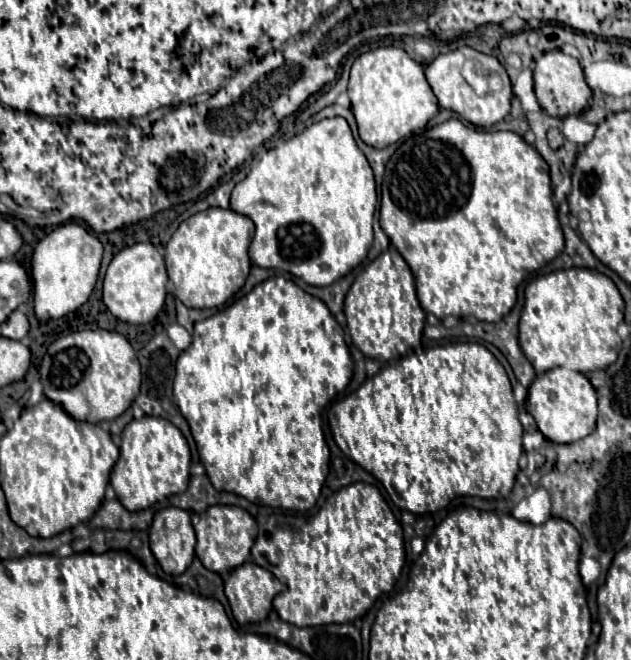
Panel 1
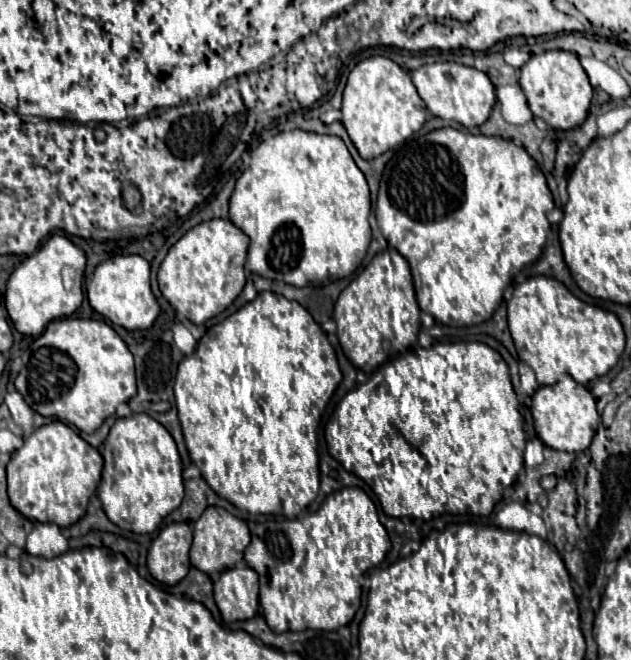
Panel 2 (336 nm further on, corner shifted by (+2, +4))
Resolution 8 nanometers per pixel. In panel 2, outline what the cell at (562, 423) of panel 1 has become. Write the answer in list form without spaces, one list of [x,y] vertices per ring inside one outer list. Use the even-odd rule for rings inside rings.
[[[563,378],[555,386],[541,386],[533,394],[533,420],[535,420],[535,430],[539,438],[543,440],[545,446],[553,450],[563,450],[563,452],[583,452],[589,448],[597,426],[599,426],[599,414],[595,408],[595,398],[593,394],[583,386],[577,384],[573,378]]]

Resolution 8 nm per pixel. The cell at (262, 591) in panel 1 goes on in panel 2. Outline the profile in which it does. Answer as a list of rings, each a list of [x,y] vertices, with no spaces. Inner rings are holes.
[[[233,568],[215,582],[215,602],[223,622],[249,620],[259,608],[259,576],[251,568]]]

